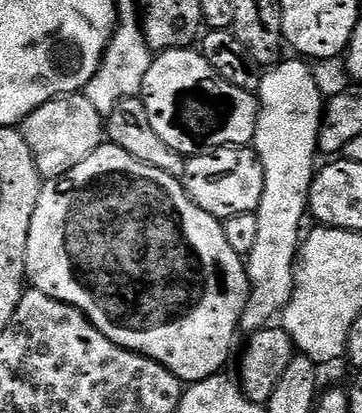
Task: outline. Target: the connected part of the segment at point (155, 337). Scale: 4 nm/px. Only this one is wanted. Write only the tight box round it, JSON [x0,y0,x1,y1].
[26,144,250,384]

